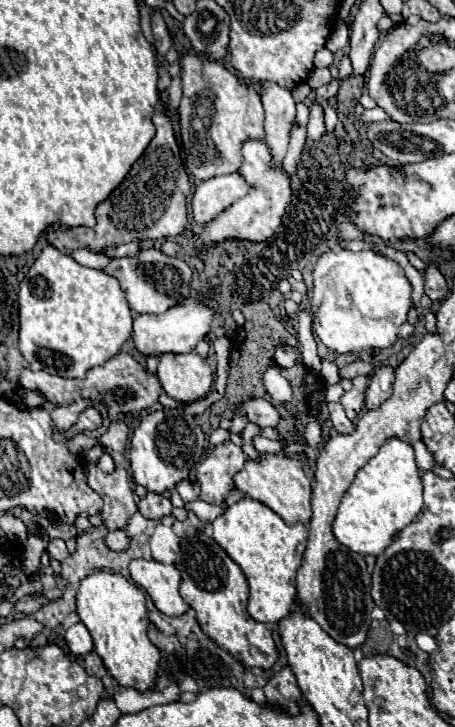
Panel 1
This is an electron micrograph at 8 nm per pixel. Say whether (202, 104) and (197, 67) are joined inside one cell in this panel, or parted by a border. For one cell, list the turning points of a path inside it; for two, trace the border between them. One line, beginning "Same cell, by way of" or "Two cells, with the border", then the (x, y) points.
Same cell, by way of (198, 86)

